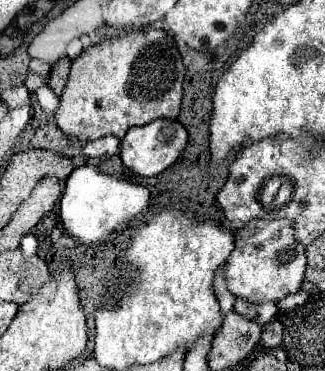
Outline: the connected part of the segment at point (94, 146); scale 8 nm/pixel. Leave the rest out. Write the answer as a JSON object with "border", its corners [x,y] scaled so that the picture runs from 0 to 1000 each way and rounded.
{"border":[[[323,367],[323,372],[298,372],[262,388],[255,415],[280,431],[311,431],[311,426],[342,426],[366,415],[366,377],[354,377],[354,367]]]}

